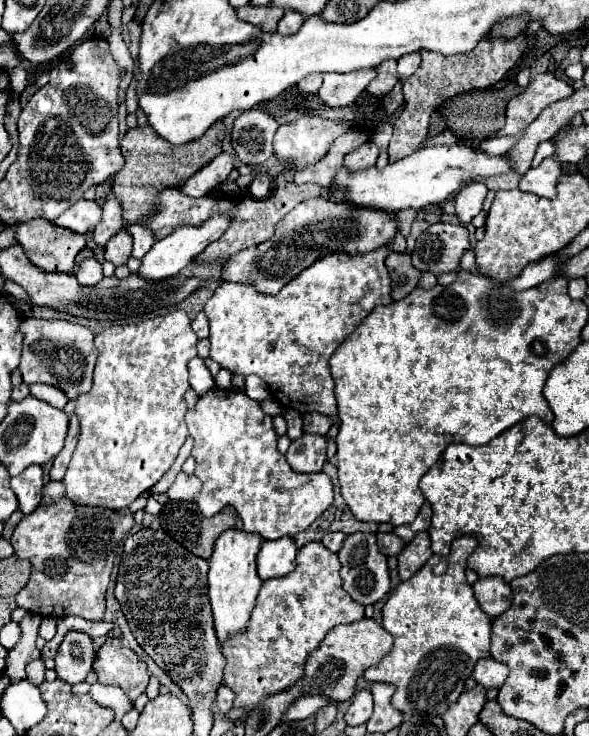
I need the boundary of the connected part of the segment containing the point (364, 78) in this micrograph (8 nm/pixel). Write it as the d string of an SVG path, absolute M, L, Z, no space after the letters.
M375 68L357 70L349 74L329 72L325 74L323 86L319 88L319 96L327 106L347 106L353 104L369 86L369 82L377 76Z

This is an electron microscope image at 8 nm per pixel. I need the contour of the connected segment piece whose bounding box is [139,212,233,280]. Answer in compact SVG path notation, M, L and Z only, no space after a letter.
M219 212L219 214L213 214L209 220L205 220L199 226L179 226L179 228L175 228L169 236L159 240L145 254L139 272L149 280L163 280L163 278L179 274L199 252L203 252L211 242L215 242L215 240L219 240L223 236L223 232L229 228L231 220L233 220L233 212Z

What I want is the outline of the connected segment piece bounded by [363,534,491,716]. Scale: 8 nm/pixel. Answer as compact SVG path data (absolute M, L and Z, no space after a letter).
M473 536L455 538L443 574L435 574L439 556L433 554L415 576L389 594L383 606L383 628L393 636L393 648L377 666L367 668L363 678L393 684L393 708L405 716L441 716L465 690L465 680L471 676L475 662L489 656L491 616L479 608L465 578L467 558L475 546Z

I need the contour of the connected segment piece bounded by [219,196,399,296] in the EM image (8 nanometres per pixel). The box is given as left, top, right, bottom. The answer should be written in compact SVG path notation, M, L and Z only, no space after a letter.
M323 196L309 198L297 204L285 216L285 220L275 226L275 232L269 240L231 254L221 266L219 280L251 284L257 288L257 292L273 296L315 260L329 256L331 252L347 252L351 256L373 252L377 248L389 246L397 232L399 218L389 210L349 206L347 202L331 202Z

